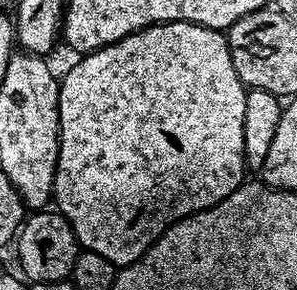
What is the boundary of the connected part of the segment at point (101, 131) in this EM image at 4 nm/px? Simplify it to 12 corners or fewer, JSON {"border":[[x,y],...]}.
{"border":[[149,24],[58,86],[52,200],[134,264],[244,183],[225,35]]}

